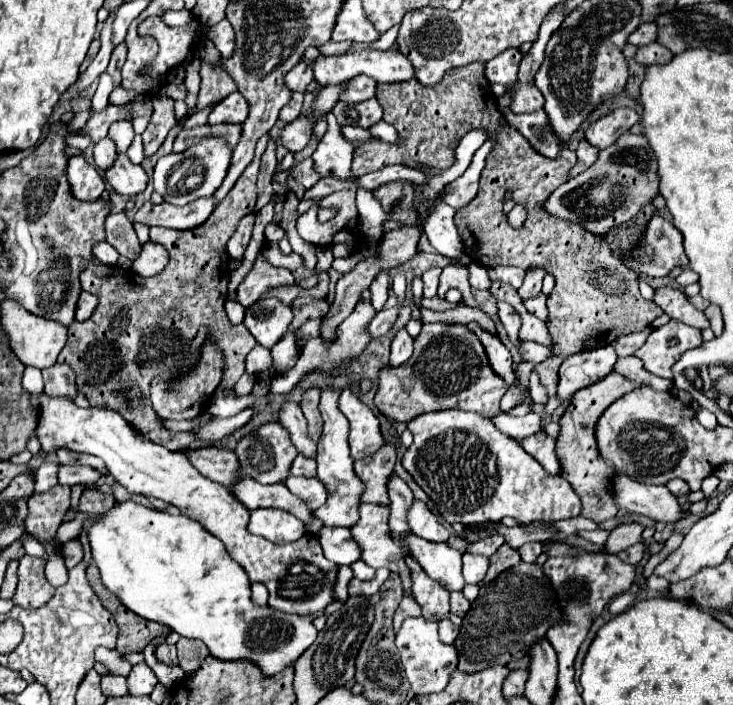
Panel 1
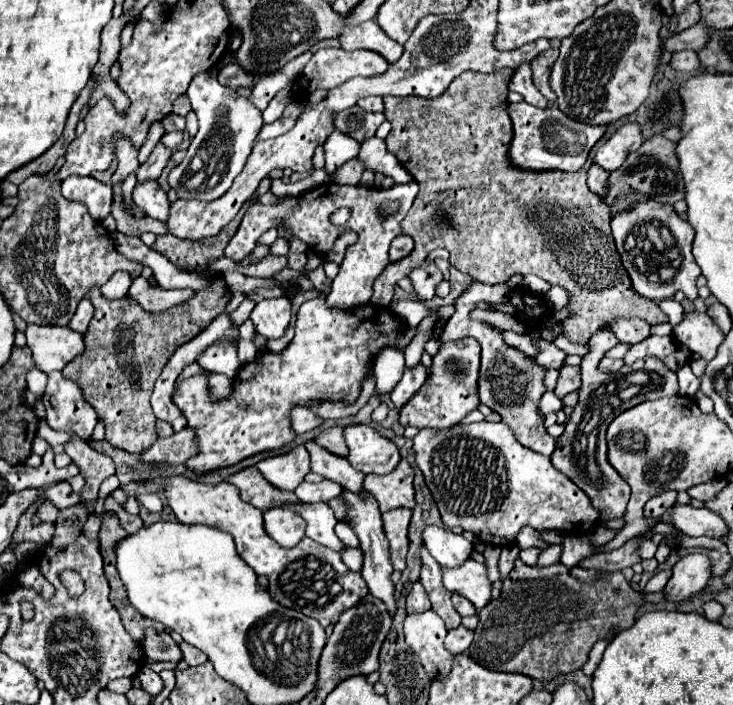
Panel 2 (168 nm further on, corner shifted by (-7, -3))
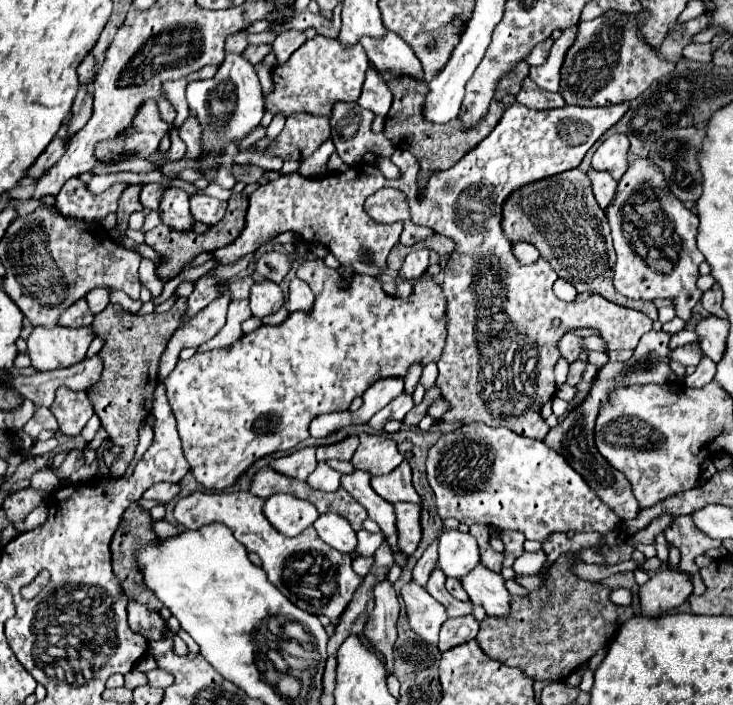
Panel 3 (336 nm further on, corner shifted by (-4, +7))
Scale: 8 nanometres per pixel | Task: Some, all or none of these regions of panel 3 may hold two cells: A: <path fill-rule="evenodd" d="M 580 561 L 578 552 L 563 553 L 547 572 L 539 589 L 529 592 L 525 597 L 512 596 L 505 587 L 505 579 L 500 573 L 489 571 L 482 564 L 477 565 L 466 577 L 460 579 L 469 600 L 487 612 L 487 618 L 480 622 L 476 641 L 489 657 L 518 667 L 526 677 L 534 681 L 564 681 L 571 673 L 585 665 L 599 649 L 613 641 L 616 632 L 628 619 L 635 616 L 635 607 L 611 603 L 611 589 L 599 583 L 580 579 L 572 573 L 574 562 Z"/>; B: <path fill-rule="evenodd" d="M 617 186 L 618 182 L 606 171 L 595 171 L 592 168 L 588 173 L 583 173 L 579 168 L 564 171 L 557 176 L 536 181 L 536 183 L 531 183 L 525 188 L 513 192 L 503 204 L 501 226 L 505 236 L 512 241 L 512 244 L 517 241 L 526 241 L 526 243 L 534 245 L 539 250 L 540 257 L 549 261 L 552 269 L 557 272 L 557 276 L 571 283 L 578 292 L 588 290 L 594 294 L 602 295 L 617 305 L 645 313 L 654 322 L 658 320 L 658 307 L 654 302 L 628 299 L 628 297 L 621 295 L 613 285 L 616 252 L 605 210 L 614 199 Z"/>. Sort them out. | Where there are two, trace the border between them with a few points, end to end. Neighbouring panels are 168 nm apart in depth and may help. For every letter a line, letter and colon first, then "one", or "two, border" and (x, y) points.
A: two, border (512, 596), (507, 617), (488, 616)
B: two, border (588, 173), (594, 199), (604, 210)

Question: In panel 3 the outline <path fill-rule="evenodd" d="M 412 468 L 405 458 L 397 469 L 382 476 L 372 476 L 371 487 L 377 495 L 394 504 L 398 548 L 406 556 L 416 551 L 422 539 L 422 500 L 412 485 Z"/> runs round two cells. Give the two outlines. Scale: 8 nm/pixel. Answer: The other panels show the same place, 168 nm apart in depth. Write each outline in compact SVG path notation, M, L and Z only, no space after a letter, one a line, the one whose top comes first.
M405 458L397 469L382 476L372 476L371 487L377 495L388 503L422 504L421 496L412 485L412 468L409 459Z
M397 503L394 504L398 531L398 548L406 556L416 551L422 539L422 504Z

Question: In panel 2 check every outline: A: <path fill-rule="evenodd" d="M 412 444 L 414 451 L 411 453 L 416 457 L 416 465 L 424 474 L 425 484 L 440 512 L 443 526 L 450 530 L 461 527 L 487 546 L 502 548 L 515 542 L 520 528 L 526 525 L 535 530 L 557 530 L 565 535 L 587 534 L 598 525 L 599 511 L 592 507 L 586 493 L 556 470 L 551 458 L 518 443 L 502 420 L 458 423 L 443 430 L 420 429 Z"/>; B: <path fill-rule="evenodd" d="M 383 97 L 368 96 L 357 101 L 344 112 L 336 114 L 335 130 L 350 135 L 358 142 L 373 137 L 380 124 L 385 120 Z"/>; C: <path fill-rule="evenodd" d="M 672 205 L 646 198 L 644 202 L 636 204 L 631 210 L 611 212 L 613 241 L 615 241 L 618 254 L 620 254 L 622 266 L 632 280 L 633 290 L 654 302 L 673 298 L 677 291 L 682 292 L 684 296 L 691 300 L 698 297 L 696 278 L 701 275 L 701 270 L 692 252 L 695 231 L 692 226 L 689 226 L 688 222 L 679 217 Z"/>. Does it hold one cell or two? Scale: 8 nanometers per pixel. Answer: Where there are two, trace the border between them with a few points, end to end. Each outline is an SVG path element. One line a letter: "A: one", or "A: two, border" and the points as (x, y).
A: one
B: two, border (357, 105), (368, 111), (382, 112)
C: one

